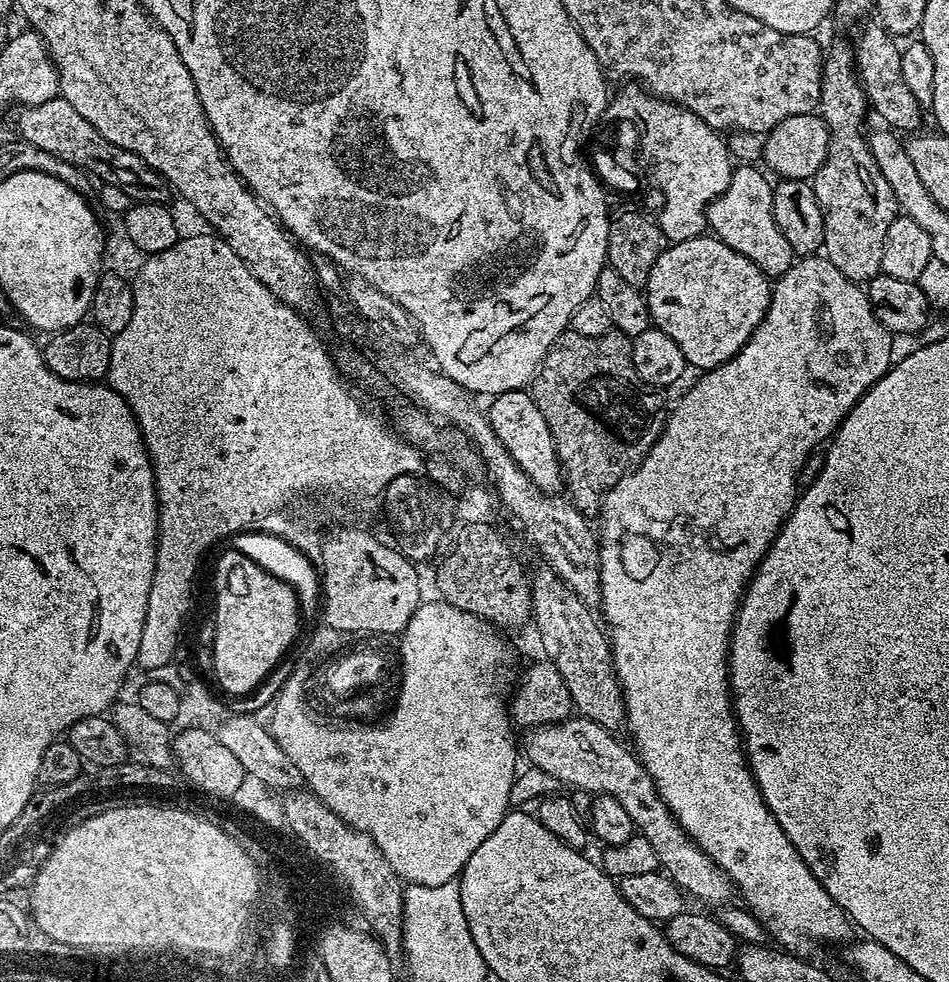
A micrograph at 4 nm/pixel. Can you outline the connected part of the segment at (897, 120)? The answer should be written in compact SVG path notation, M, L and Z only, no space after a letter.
M879 23L868 24L854 40L856 53L856 71L860 74L860 84L864 87L864 95L868 97L871 111L877 112L889 129L897 133L917 131L920 124L922 106L910 94L910 86L906 86L906 78L902 78L902 48L899 43Z

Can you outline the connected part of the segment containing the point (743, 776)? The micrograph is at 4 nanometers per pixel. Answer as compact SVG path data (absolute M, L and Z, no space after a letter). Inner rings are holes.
M823 255L797 259L792 268L775 281L768 312L754 330L754 334L744 343L742 350L738 350L734 358L719 364L717 368L707 369L701 375L704 377L677 402L676 409L667 413L664 428L654 446L631 472L627 472L605 494L598 513L601 582L598 608L599 611L604 611L603 623L606 625L606 637L612 649L612 669L616 672L620 691L624 694L622 716L626 721L626 728L628 724L628 732L632 735L633 742L636 743L635 755L653 780L656 793L664 800L685 834L721 868L730 879L731 887L737 893L740 891L740 896L744 899L743 907L760 920L769 937L785 950L796 950L799 944L804 944L807 940L812 944L832 944L835 940L844 940L848 936L850 921L848 915L838 906L838 902L834 902L834 898L826 894L822 882L814 878L810 866L806 866L798 850L794 850L782 826L778 826L778 818L772 813L770 806L766 806L760 787L752 777L752 769L748 767L748 758L742 747L742 736L736 723L734 701L730 695L728 658L732 625L736 623L736 611L740 608L740 601L743 600L752 577L756 575L756 567L768 553L769 546L780 533L780 527L796 505L796 479L799 478L808 455L835 433L840 423L848 417L848 411L868 393L870 386L874 386L874 382L878 382L888 373L888 369L893 365L890 360L892 335L893 333L885 330L882 322L878 322L868 301L867 291L857 281L846 278L846 274L842 274L842 270L838 270L838 266L831 264Z

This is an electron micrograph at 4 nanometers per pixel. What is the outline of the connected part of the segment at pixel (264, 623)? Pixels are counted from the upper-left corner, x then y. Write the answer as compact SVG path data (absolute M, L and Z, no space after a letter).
M240 551L221 554L216 576L224 583L224 589L216 596L212 672L228 696L241 696L262 683L269 670L293 647L292 639L302 623L300 604L286 581L268 573Z

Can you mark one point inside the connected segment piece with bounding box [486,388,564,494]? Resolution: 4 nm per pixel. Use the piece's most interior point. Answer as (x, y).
(514, 416)

